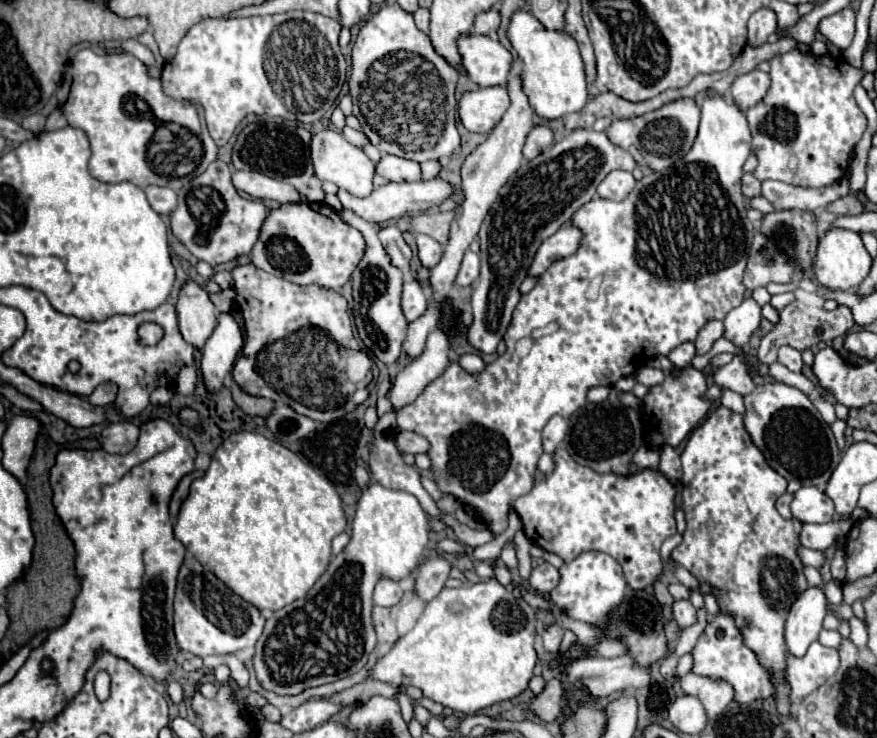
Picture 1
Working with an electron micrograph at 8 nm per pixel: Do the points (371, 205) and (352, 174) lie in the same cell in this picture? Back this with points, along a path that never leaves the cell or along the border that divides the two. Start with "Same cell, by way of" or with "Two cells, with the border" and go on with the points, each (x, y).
Two cells, with the border (339, 189), (347, 190), (350, 194), (353, 194), (358, 198), (365, 198), (375, 190), (375, 187)

